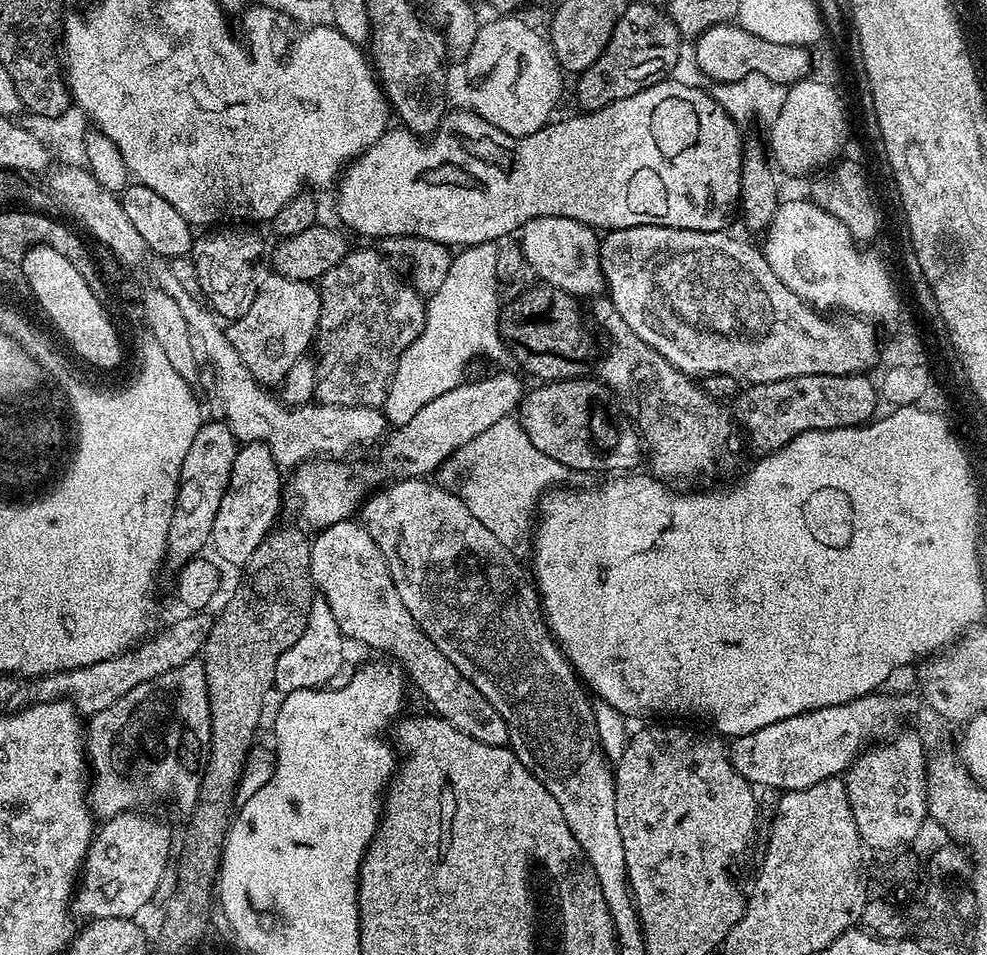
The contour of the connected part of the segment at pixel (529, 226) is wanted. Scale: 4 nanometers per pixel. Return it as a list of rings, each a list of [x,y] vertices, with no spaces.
[[[539,216],[526,222],[518,233],[518,243],[525,265],[537,281],[577,298],[596,298],[605,291],[600,265],[600,240],[597,229],[561,216]]]

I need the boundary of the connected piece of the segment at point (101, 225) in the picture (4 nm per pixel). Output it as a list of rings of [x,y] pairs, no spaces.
[[[68,164],[57,167],[53,167],[50,172],[50,191],[59,203],[61,200],[68,207],[68,212],[74,219],[80,220],[79,227],[85,233],[88,231],[102,247],[109,248],[122,263],[142,263],[144,256],[149,255],[148,247],[146,242],[142,242],[138,229],[130,223],[130,218],[126,218],[126,210],[122,210],[119,195],[99,185],[98,179],[91,175],[87,167]]]

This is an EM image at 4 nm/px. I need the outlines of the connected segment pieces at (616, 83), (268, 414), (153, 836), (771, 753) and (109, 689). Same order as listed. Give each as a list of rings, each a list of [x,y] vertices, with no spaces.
[[[642,2],[629,3],[615,23],[602,54],[575,79],[574,94],[581,107],[579,109],[584,112],[596,111],[655,84],[677,62],[680,43],[680,32],[665,11]]]
[[[164,270],[158,280],[158,287],[182,310],[186,326],[190,326],[192,339],[199,351],[208,359],[212,372],[216,375],[216,392],[220,395],[222,419],[237,441],[246,444],[264,444],[274,454],[281,469],[292,470],[296,465],[313,458],[348,458],[351,452],[375,449],[385,439],[390,425],[380,408],[343,408],[333,404],[313,402],[290,408],[283,400],[272,396],[265,385],[259,384],[250,374],[242,354],[234,350],[225,325],[207,303],[182,290],[182,282],[174,278],[171,270]]]
[[[143,811],[123,812],[107,817],[92,837],[92,845],[84,859],[83,869],[72,901],[77,917],[88,920],[98,918],[132,918],[152,900],[160,888],[160,879],[168,868],[168,851],[172,836],[164,824]]]
[[[884,694],[810,710],[794,718],[782,718],[782,722],[770,722],[770,726],[762,726],[762,730],[731,737],[734,770],[753,786],[780,788],[781,793],[806,790],[806,786],[814,786],[814,782],[847,773],[866,746],[895,737],[900,719],[912,712],[910,697],[880,695]]]
[[[184,614],[181,620],[173,622],[169,628],[163,628],[147,642],[141,642],[135,648],[120,656],[110,658],[106,662],[94,662],[94,666],[75,668],[69,672],[53,672],[45,674],[35,681],[37,701],[68,700],[75,706],[81,717],[90,718],[106,706],[114,706],[122,694],[130,694],[134,686],[142,682],[150,682],[158,674],[166,674],[166,670],[174,670],[183,664],[193,663],[201,655],[208,631],[212,628],[212,620],[204,614]]]

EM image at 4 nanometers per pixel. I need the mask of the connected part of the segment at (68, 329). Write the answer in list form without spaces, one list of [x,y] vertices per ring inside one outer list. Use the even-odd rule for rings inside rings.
[[[34,246],[25,254],[19,265],[25,272],[29,284],[31,299],[40,303],[40,308],[52,319],[60,336],[96,370],[112,370],[120,360],[121,333],[110,318],[105,318],[100,309],[105,301],[94,298],[94,290],[86,286],[86,278],[78,274],[77,268],[70,264],[70,258],[62,258],[58,250],[50,250],[50,246]]]

